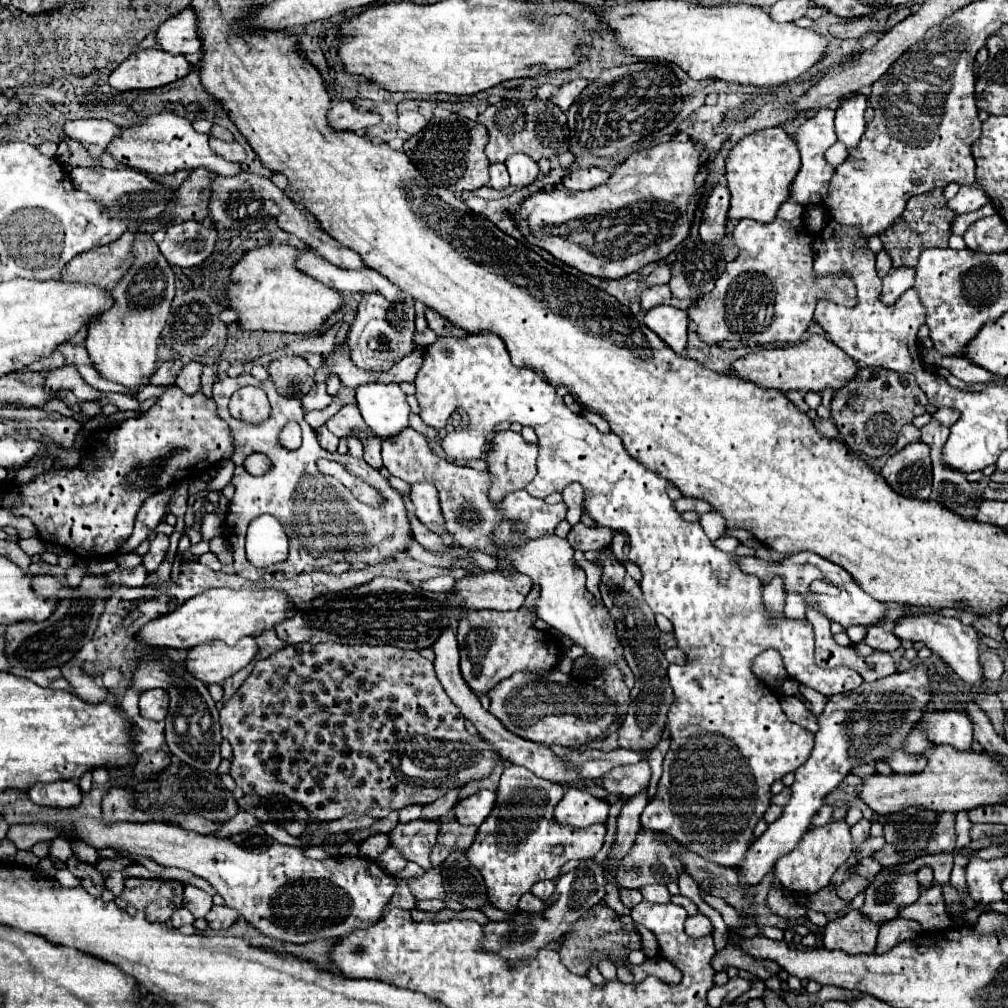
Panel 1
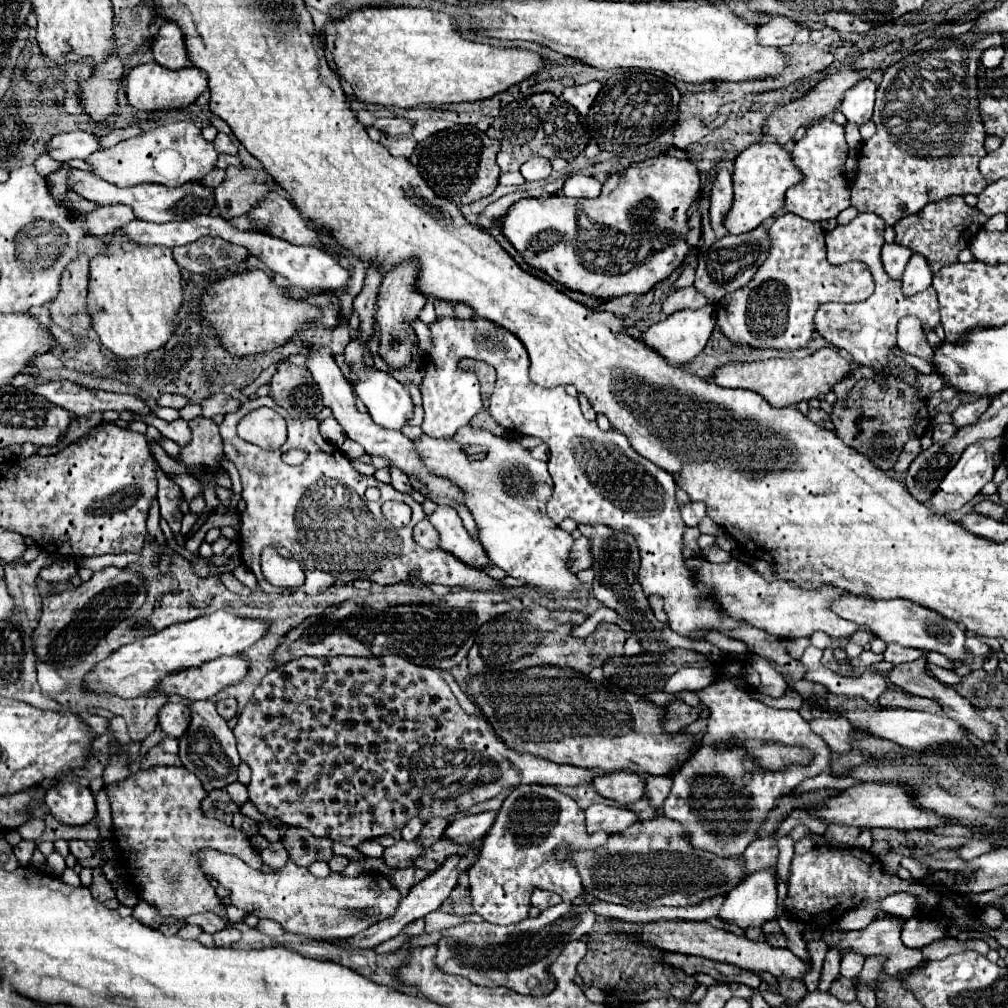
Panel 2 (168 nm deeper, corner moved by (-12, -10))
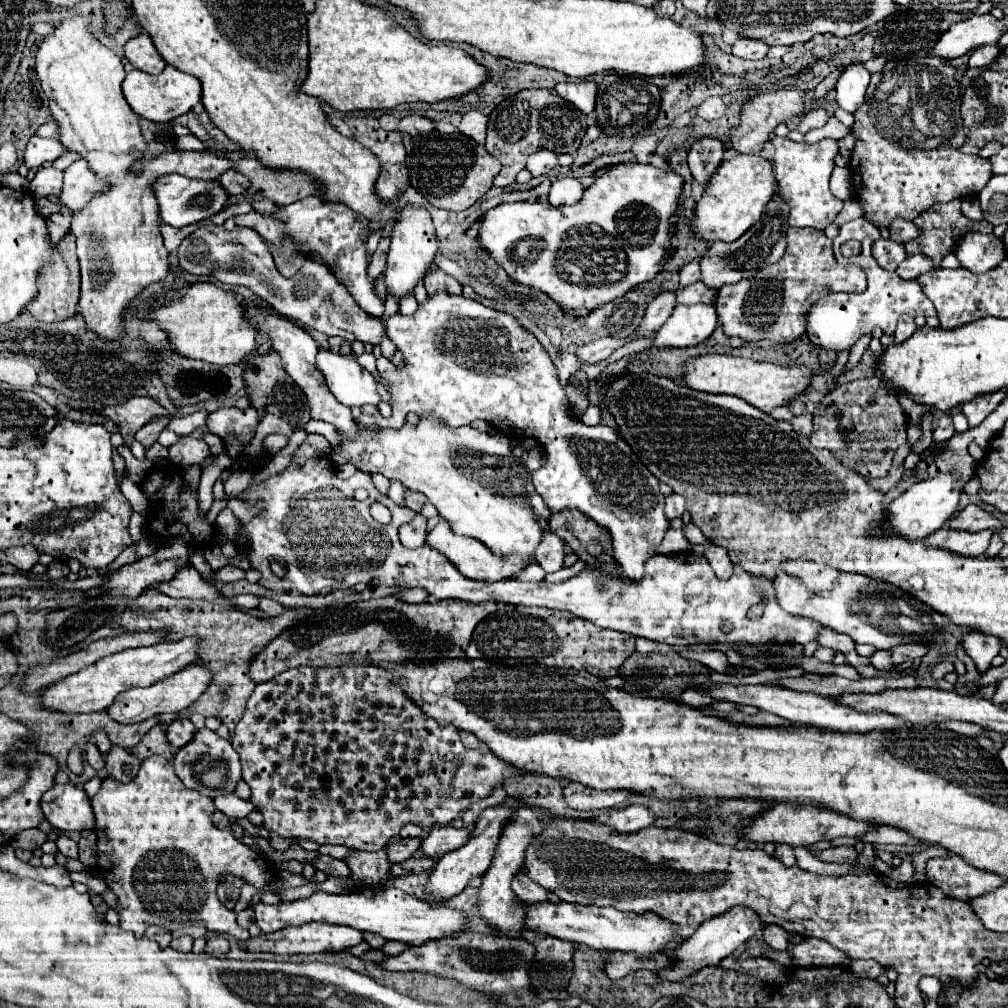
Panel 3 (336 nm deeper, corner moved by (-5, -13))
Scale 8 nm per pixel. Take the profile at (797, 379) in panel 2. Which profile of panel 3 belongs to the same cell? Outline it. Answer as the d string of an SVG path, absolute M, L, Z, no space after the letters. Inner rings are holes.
M698 355L688 359L684 367L684 383L690 389L716 395L734 395L764 413L770 413L774 407L786 405L788 401L802 395L802 391L810 385L810 379L812 373L806 367L780 367L774 363L756 363L752 359L734 355Z

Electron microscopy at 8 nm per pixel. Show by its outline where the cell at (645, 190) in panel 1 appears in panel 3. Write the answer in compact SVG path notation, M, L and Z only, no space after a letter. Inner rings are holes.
M624 163L624 165L616 165L616 167L610 167L610 169L604 169L596 175L596 181L584 191L582 199L576 203L576 205L570 205L570 207L552 207L548 201L522 201L522 203L502 203L494 209L488 209L482 217L480 217L480 231L478 231L478 247L484 249L494 261L496 265L500 265L512 281L520 283L520 285L526 285L526 287L534 287L536 291L540 293L546 293L550 299L554 299L564 311L570 311L570 309L588 309L588 311L594 311L596 307L608 303L608 301L614 301L618 297L622 297L626 291L630 291L632 287L640 285L640 283L646 283L650 281L656 273L662 271L668 255L670 255L670 225L668 225L668 219L674 215L676 207L678 207L678 197L682 193L682 177L676 175L672 169L656 169L652 165L640 165L640 163Z

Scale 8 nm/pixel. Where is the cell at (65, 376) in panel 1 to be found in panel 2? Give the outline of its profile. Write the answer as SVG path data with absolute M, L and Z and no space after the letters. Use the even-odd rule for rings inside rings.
M133 414L135 420L141 420L141 422L149 422L151 426L155 426L163 436L175 440L177 444L185 444L191 436L191 430L187 428L187 422L183 418L177 418L173 422L167 422L167 420L161 420L157 418L155 414Z

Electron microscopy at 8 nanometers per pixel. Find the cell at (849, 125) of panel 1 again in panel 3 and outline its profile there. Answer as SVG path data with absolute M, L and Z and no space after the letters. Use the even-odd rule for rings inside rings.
M862 63L846 65L846 69L842 71L842 75L836 83L838 105L844 111L854 113L860 107L860 103L864 101L864 93L866 93L868 83L870 83L870 73Z

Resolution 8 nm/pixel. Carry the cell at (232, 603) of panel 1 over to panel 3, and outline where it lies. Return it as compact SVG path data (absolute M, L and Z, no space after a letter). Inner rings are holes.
M184 637L184 641L160 641L150 647L136 647L128 649L96 663L80 669L76 675L68 675L42 691L40 705L48 711L62 711L62 713L92 713L104 711L118 693L128 691L132 687L148 687L156 681L162 681L176 671L192 665L198 657L198 643L196 637Z

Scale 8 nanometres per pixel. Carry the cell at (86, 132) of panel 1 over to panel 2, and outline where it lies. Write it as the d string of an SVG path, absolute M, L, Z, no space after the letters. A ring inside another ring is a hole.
M75 130L75 132L53 136L49 140L47 154L55 160L61 160L61 162L67 162L73 158L87 160L99 148L101 148L99 136L85 132L85 130Z

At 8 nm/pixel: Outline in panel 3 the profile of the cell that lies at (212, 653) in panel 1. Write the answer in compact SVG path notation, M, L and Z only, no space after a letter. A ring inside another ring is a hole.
M198 663L194 665L188 665L186 669L178 671L176 675L168 677L168 679L162 679L146 689L130 689L130 691L124 691L116 697L116 701L106 709L106 713L116 719L118 723L142 723L154 715L164 715L164 713L178 713L182 709L186 709L188 705L192 705L208 687L210 683L210 671Z

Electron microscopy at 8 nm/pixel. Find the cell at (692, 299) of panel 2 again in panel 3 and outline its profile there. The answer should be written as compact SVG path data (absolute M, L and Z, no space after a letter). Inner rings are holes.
M698 281L698 283L692 283L684 289L678 289L678 303L684 303L684 305L692 305L692 303L714 305L716 295L718 295L716 289L710 289L702 281Z

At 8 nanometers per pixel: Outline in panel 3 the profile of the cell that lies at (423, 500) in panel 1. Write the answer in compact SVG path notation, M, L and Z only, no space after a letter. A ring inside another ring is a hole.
M440 521L430 533L428 533L428 545L438 549L442 555L446 555L452 565L468 579L476 579L476 581L502 581L502 579L512 579L516 577L522 569L528 567L528 559L522 555L500 555L500 553L492 553L488 551L488 547L484 547L478 539L468 539L468 537L458 537L452 533L452 529L448 527L448 523Z

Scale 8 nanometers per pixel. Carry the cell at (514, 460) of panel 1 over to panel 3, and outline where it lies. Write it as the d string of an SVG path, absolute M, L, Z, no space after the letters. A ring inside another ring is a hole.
M420 415L416 425L406 421L400 429L378 427L376 433L372 433L368 427L358 423L358 431L360 431L360 435L356 439L348 439L344 433L338 431L340 445L336 449L332 449L332 453L330 453L330 461L334 465L352 463L358 471L382 473L384 477L388 477L392 481L400 481L406 489L426 495L428 501L438 509L440 517L444 521L448 521L448 525L452 527L452 531L456 535L474 537L496 553L516 551L518 555L528 555L530 563L534 561L532 551L540 543L542 529L538 527L538 523L532 517L532 507L528 503L528 495L534 493L534 487L530 481L532 471L540 469L546 463L546 455L540 447L530 449L528 461L522 461L518 457L518 453L512 451L512 447L508 445L508 437L480 433L470 425L454 429L454 427L442 423L436 415Z

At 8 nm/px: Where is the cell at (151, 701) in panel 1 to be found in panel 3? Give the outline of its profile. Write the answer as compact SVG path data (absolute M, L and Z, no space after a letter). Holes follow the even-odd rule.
M178 719L178 721L172 721L166 729L168 733L168 741L174 745L174 747L184 747L188 745L188 741L192 741L194 733L196 733L196 727L192 725L190 719Z

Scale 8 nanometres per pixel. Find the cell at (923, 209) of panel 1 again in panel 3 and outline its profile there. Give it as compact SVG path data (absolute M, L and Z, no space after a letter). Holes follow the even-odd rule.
M952 199L950 203L936 203L934 207L930 207L928 211L924 211L922 215L918 215L914 219L914 223L920 227L920 235L912 241L912 243L906 243L906 253L912 255L912 253L922 253L922 255L928 255L932 261L934 261L934 267L938 269L940 267L940 261L944 255L952 253L956 241L962 237L962 233L968 233L968 231L982 231L982 233L992 233L994 225L990 225L988 221L970 221L962 215L960 211L960 199Z

